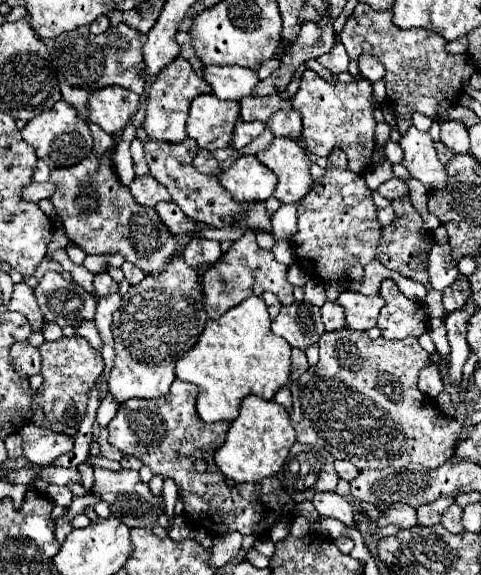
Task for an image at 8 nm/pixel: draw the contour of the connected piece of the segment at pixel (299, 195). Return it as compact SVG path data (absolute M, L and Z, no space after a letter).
M274 139L268 151L256 155L276 177L278 185L274 189L274 197L280 203L296 203L304 199L312 189L310 175L310 159L300 149L298 141Z

